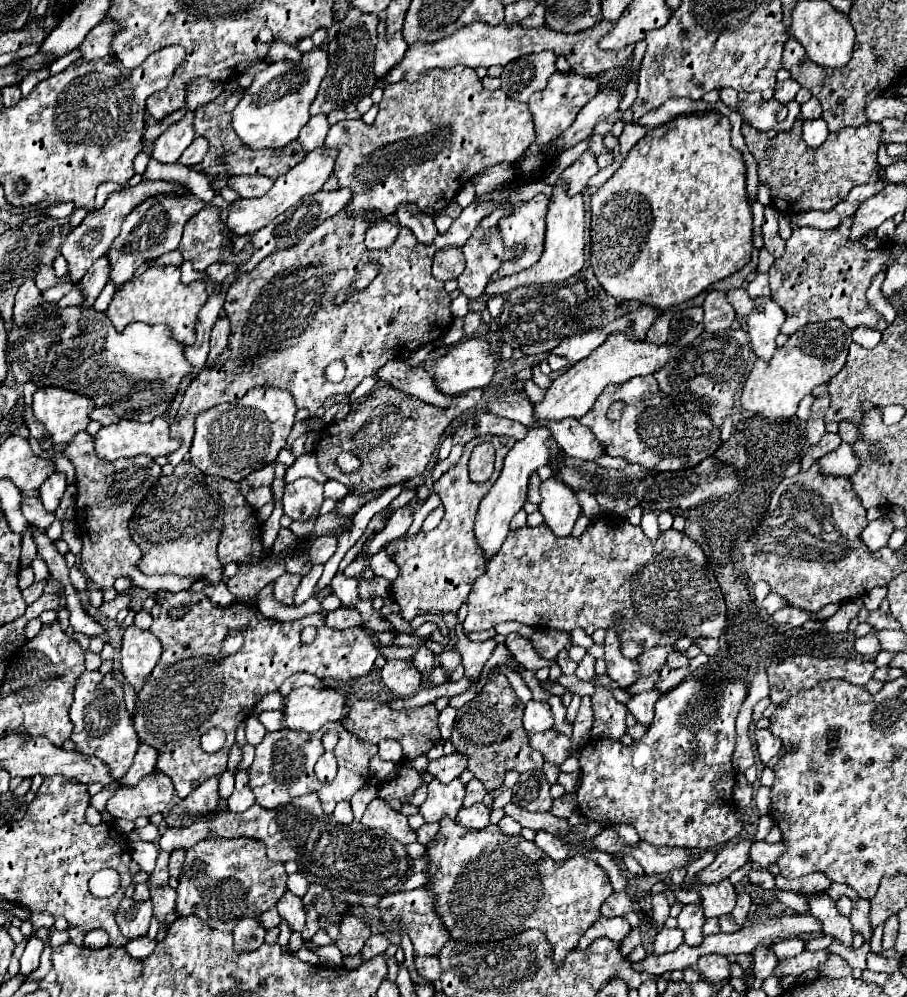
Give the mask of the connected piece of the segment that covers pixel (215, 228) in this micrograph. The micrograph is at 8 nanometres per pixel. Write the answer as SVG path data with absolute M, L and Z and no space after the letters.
M207 206L187 222L179 250L195 270L205 270L219 260L219 250L227 244L231 242L219 228L219 210Z

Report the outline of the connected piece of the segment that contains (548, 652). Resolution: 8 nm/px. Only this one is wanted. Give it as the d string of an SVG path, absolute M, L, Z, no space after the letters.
M541 628L541 630L535 630L535 634L531 636L531 642L533 642L533 648L537 650L539 656L543 656L547 660L555 660L557 654L567 644L571 644L571 634L569 632Z

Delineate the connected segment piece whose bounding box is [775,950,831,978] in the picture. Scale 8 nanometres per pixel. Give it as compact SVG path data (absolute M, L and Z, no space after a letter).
M817 950L817 952L801 952L799 956L795 958L789 958L789 960L781 960L777 970L775 970L775 976L785 976L785 974L791 974L791 976L801 976L803 972L807 970L819 970L827 960L829 960L831 952L829 950Z

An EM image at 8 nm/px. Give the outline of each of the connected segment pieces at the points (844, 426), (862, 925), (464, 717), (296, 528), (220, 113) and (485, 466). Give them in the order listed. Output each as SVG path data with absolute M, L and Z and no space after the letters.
M839 422L839 436L843 438L845 444L855 444L857 440L861 440L859 428L851 422Z
M855 898L853 900L853 910L851 910L851 924L855 932L861 932L865 942L869 942L871 934L871 924L869 924L869 900L865 898Z
M503 674L495 676L471 702L457 710L451 742L459 754L467 756L467 768L485 784L487 790L499 788L509 770L527 772L541 770L543 766L543 756L535 752L525 738L525 728L521 726L523 710L525 704L517 698Z
M309 518L309 522L293 522L291 524L291 532L295 536L303 538L303 536L307 536L307 534L313 532L313 524L315 524L315 518Z
M243 88L235 90L229 94L229 90L221 92L213 102L197 108L195 112L195 132L197 136L205 136L211 144L211 148L207 150L201 168L209 178L217 178L221 174L261 174L267 178L277 178L285 172L289 172L295 164L299 164L305 158L305 150L301 146L299 140L293 140L289 146L283 146L281 150L249 150L249 146L245 146L245 142L241 142L237 138L237 134L233 134L233 126L231 126L231 112L237 106L237 102L241 100L241 94L245 94Z
M490 442L479 444L471 452L469 460L469 476L473 482L489 480L494 471L494 448Z

